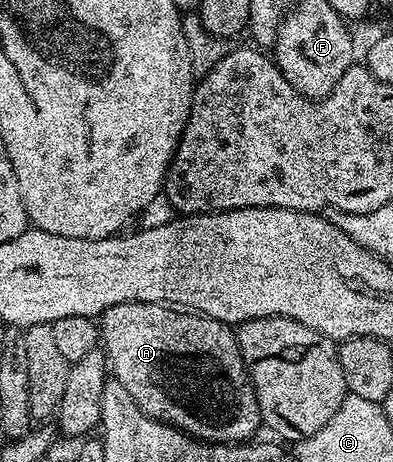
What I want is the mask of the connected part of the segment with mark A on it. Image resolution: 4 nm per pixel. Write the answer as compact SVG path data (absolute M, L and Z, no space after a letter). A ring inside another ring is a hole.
M138 301L135 303L119 303L115 307L108 309L106 313L101 314L99 318L99 341L103 346L108 368L111 370L112 380L123 383L123 387L127 387L127 395L131 395L131 399L135 399L138 407L149 417L154 417L156 421L165 421L169 425L174 425L182 433L188 433L189 436L196 437L198 441L206 443L216 443L218 445L244 443L258 436L257 429L262 428L259 403L255 399L255 391L249 383L245 364L237 346L237 334L224 321L216 321L192 311L182 311L180 308L170 307L164 303L160 305L139 303Z

